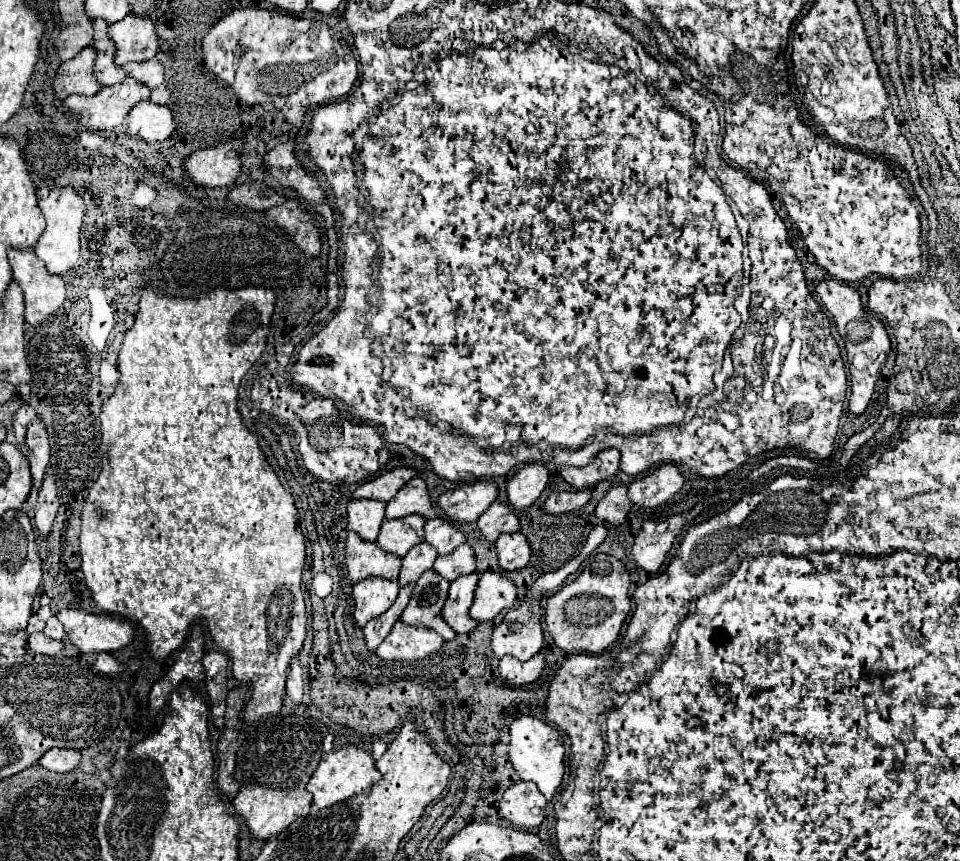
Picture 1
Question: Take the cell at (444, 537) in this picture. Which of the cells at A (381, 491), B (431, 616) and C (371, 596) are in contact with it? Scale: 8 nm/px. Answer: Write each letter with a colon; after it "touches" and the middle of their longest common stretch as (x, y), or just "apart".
A: apart
B: apart
C: apart

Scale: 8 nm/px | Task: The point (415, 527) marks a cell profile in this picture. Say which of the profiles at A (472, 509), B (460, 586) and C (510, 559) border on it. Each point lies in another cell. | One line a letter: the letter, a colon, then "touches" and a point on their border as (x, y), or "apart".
A: apart
B: apart
C: apart

